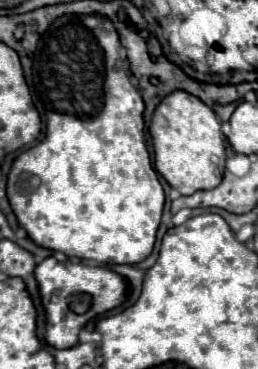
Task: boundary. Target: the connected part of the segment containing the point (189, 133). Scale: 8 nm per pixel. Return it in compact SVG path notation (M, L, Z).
M175 90L167 94L153 112L149 134L155 152L155 170L171 188L189 196L197 190L211 190L221 184L225 172L225 140L215 112L197 96Z

